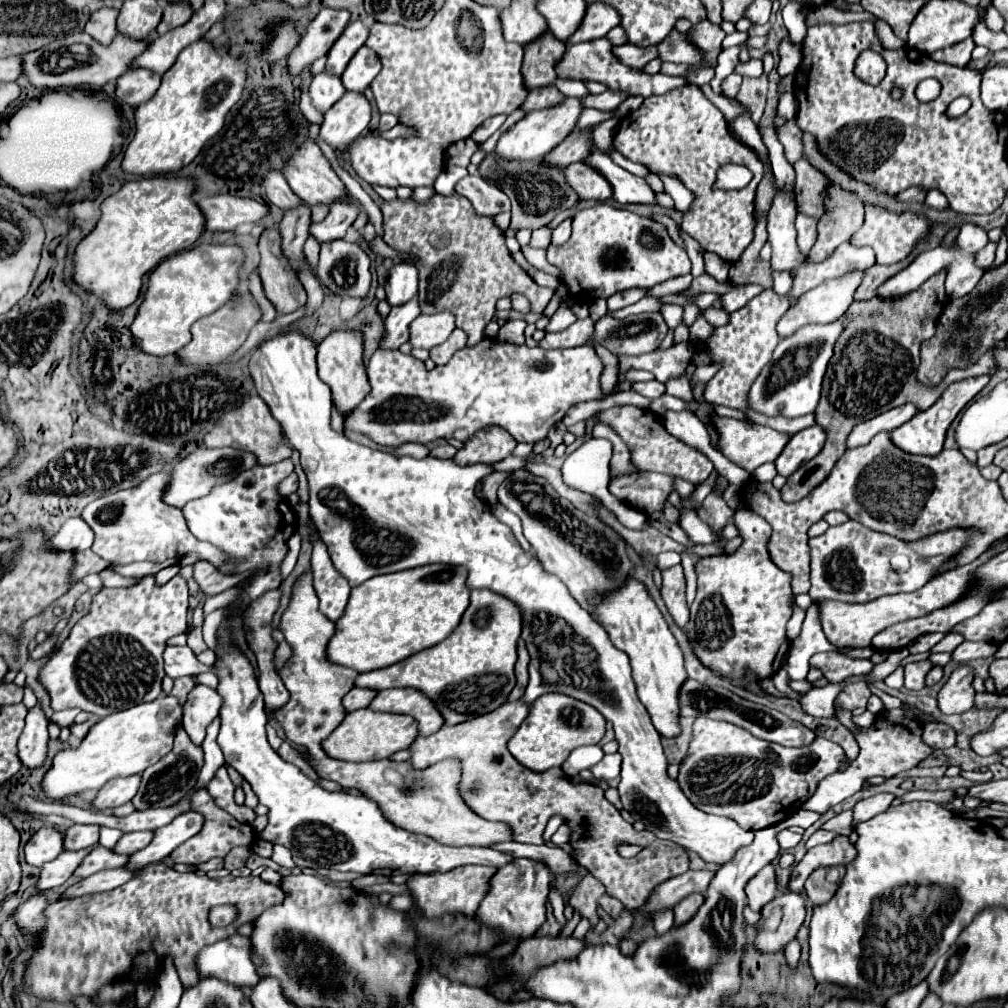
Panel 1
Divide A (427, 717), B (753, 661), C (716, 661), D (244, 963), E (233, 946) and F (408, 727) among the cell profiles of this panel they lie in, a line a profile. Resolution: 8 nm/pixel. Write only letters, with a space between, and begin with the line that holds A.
A
B C
D E
F

